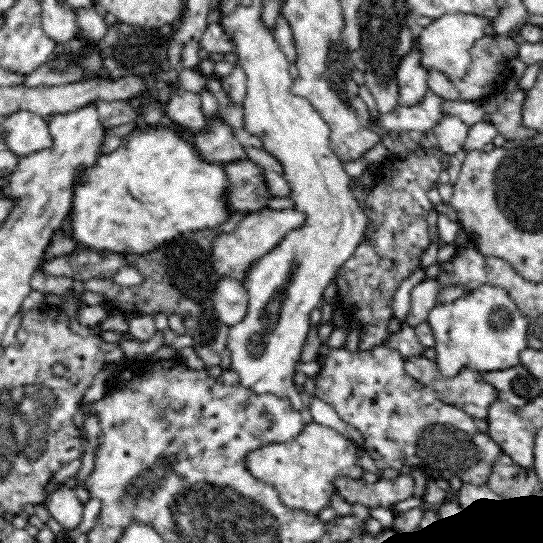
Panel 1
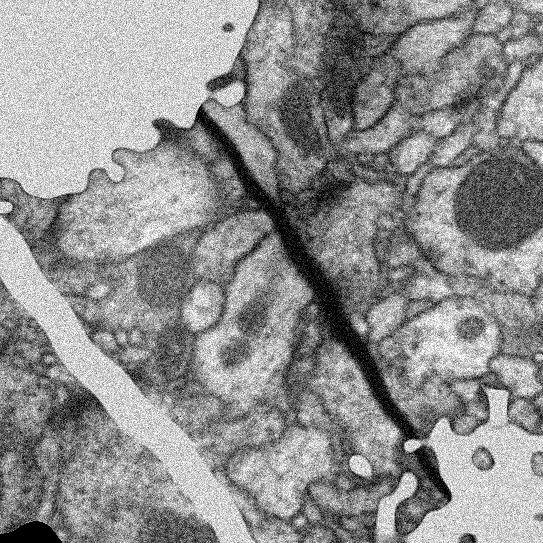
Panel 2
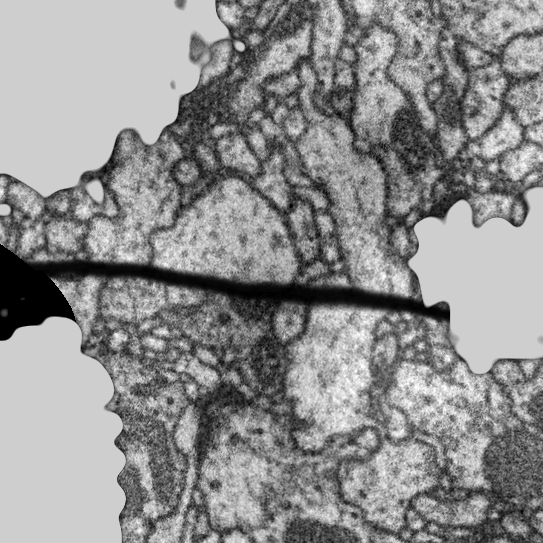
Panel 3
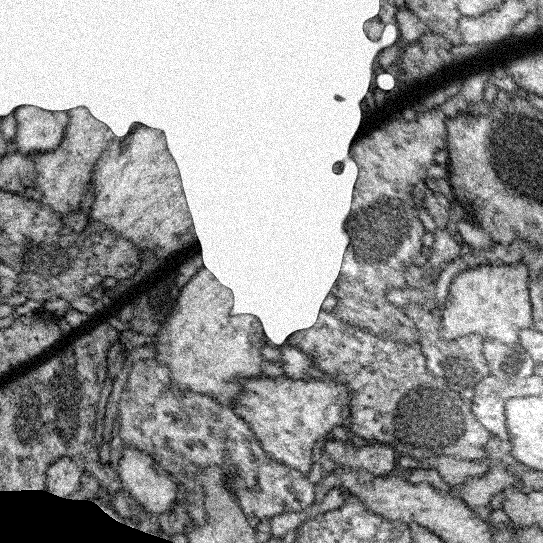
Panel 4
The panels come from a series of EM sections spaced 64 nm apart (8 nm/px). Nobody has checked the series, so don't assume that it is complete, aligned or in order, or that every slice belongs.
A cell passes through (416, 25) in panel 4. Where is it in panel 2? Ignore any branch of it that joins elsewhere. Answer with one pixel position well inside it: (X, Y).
(376, 46)

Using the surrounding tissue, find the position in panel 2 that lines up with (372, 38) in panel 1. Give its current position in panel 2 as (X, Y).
(332, 62)

